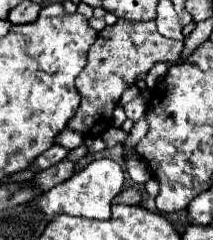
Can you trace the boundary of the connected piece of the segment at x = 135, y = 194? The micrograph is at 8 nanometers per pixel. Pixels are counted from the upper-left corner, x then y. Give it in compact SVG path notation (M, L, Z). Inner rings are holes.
M129 187L125 191L121 191L119 197L115 197L115 203L131 203L131 205L139 205L143 199L141 191L137 187Z

